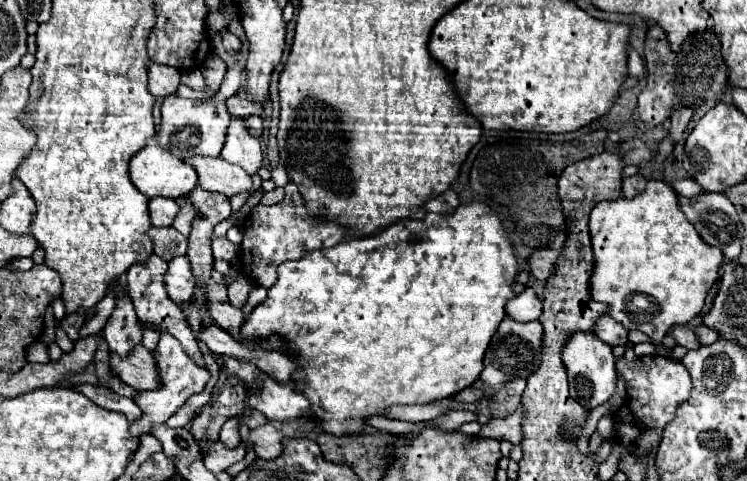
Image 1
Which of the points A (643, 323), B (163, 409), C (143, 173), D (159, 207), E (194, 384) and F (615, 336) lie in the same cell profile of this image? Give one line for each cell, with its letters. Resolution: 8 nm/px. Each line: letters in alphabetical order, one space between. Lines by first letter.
A
B E
C
D
F

